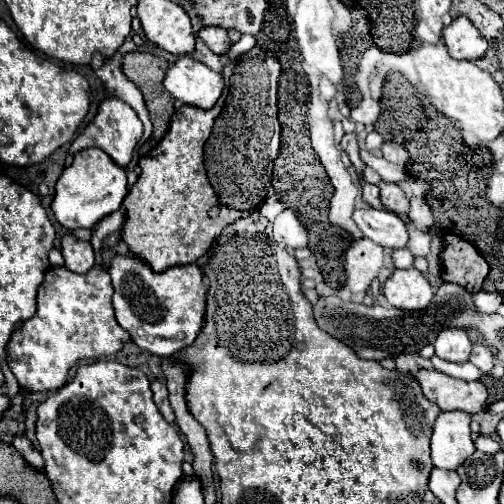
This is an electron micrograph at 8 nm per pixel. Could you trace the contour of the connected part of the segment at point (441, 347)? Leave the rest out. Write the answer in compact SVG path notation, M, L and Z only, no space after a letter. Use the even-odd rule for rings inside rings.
M446 328L438 334L438 338L434 342L434 348L436 348L438 358L460 364L460 362L468 362L472 342L470 342L470 338L464 330Z

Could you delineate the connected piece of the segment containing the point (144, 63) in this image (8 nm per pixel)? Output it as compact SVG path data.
M132 52L132 54L124 56L122 68L124 68L124 74L128 76L128 80L132 80L140 88L140 92L146 100L146 106L150 110L150 120L154 124L154 134L140 148L146 154L164 138L164 134L170 126L172 112L174 112L174 98L168 96L166 88L162 86L162 80L168 70L168 62L164 58L158 58L152 54Z

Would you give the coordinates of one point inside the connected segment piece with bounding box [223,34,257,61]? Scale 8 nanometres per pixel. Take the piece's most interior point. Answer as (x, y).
(247, 42)

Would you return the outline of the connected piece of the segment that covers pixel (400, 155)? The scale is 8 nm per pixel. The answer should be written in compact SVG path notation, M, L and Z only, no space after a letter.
M386 142L386 144L382 144L380 152L382 152L382 156L384 156L386 160L390 160L390 162L394 162L394 164L404 166L404 164L408 162L408 152L406 152L406 148L404 148L402 144Z

